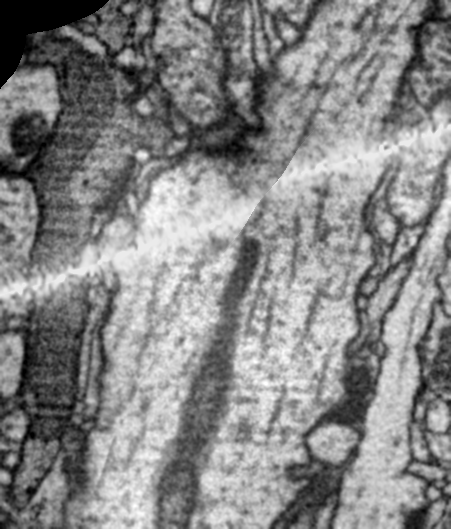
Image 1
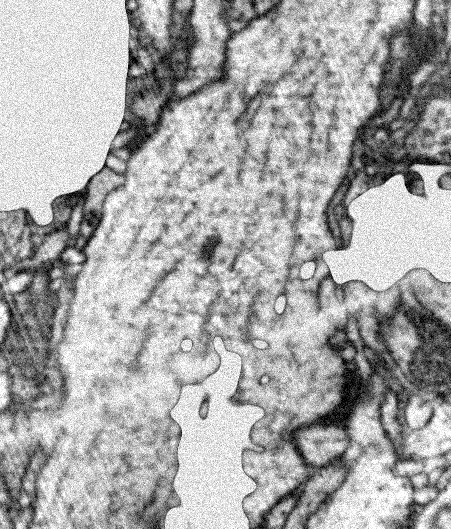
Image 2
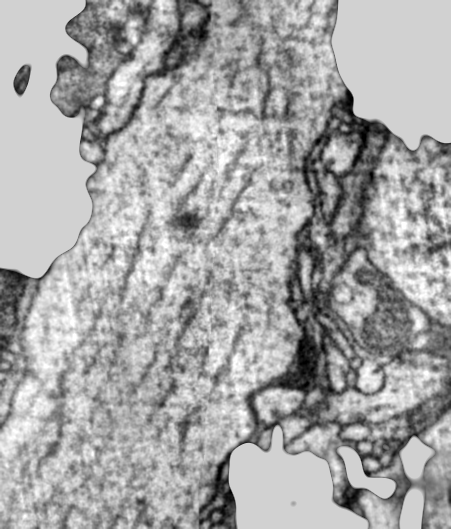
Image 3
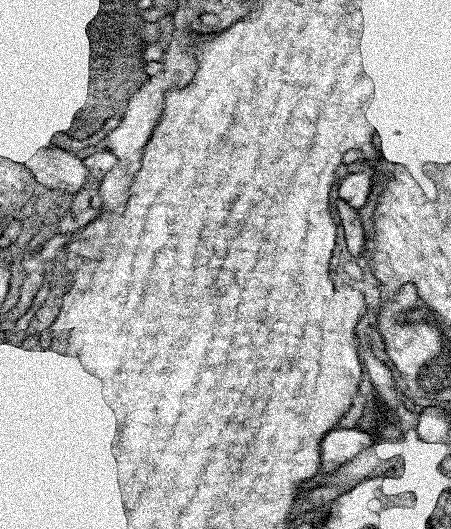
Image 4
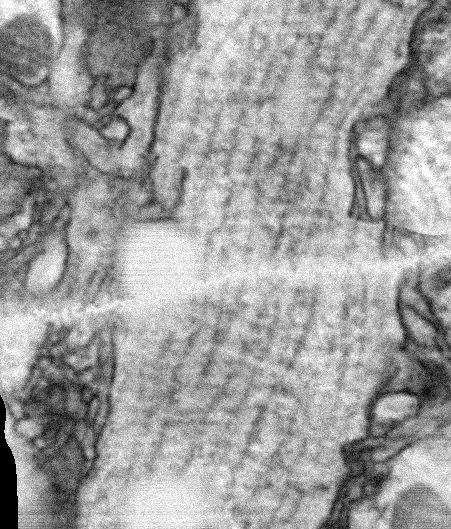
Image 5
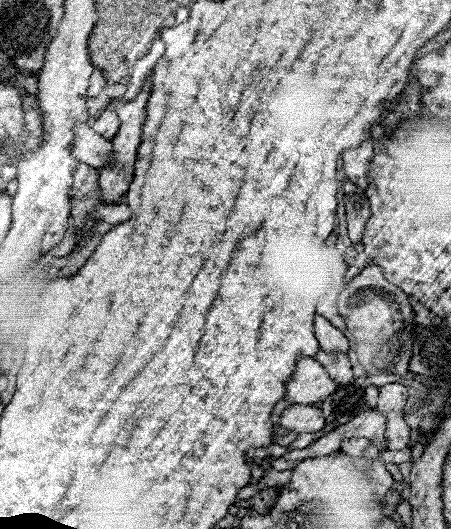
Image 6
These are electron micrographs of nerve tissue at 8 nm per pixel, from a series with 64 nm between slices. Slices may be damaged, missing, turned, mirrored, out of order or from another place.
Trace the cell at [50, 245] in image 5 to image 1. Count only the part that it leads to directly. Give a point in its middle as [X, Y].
[7, 358]

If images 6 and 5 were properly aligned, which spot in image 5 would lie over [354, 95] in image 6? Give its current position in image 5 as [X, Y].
[359, 72]

